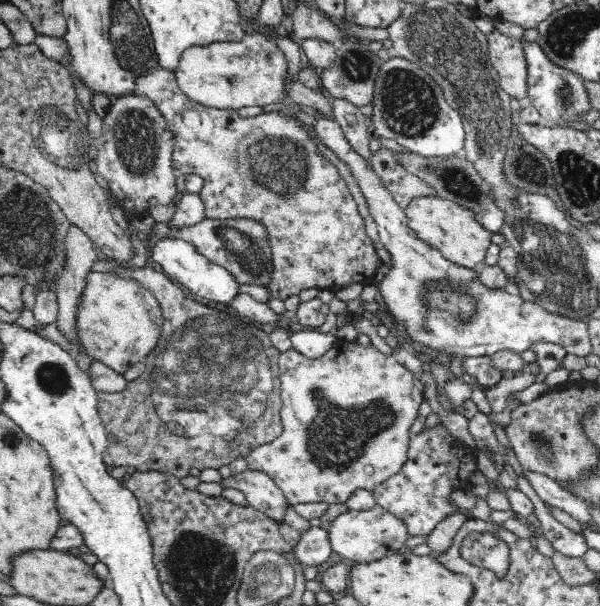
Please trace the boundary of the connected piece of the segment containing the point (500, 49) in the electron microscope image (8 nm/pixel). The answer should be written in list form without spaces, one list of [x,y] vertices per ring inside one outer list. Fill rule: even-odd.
[[[496,30],[488,36],[489,60],[499,75],[503,92],[522,104],[528,97],[524,44]]]

